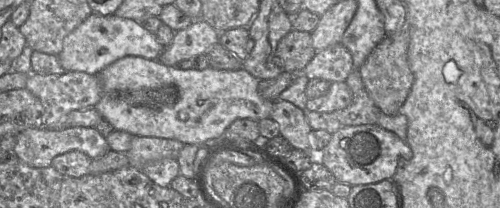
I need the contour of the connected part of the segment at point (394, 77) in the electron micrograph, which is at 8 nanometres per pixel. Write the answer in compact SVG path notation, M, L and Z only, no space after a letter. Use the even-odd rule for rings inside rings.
M406 24L397 32L386 35L359 68L364 86L375 105L385 115L397 114L405 102L414 76L408 64L409 29Z

